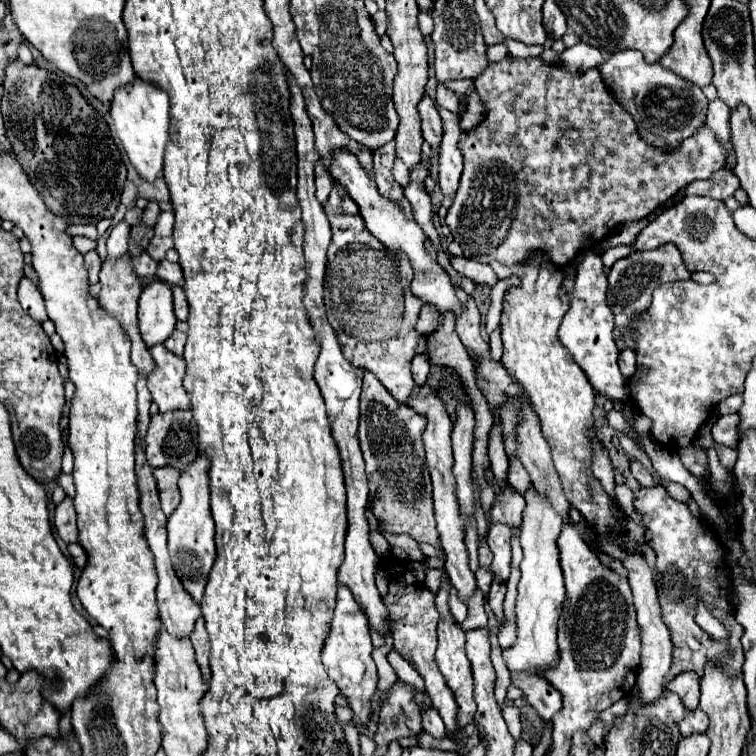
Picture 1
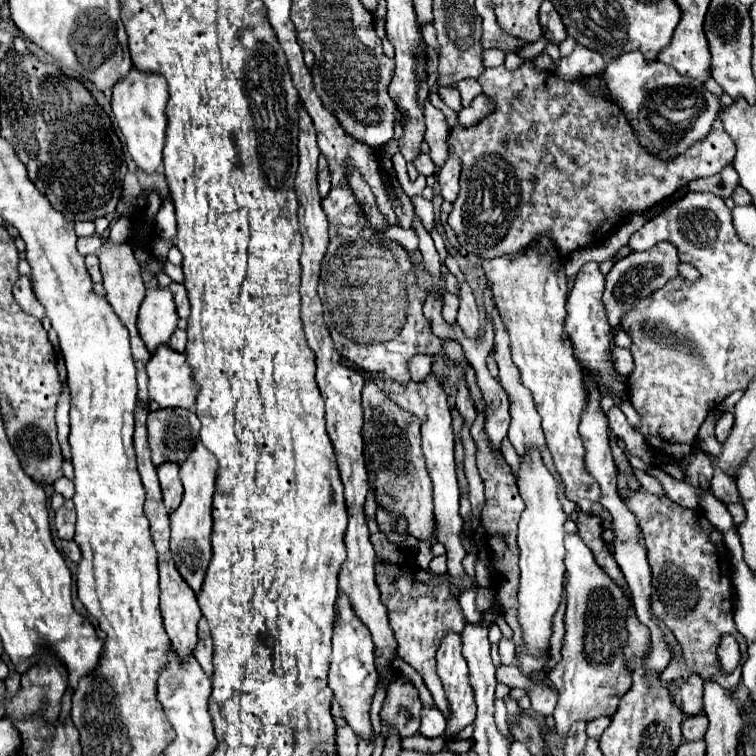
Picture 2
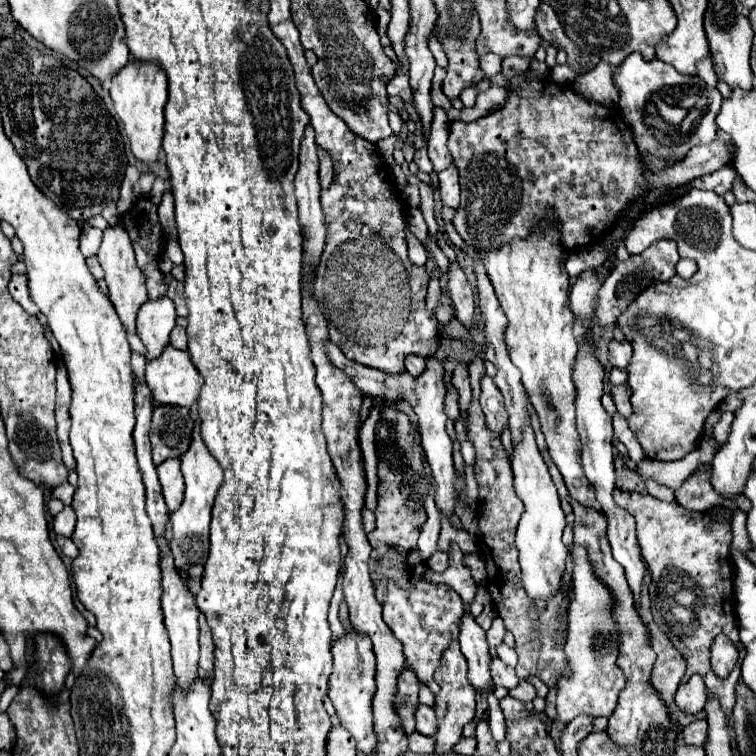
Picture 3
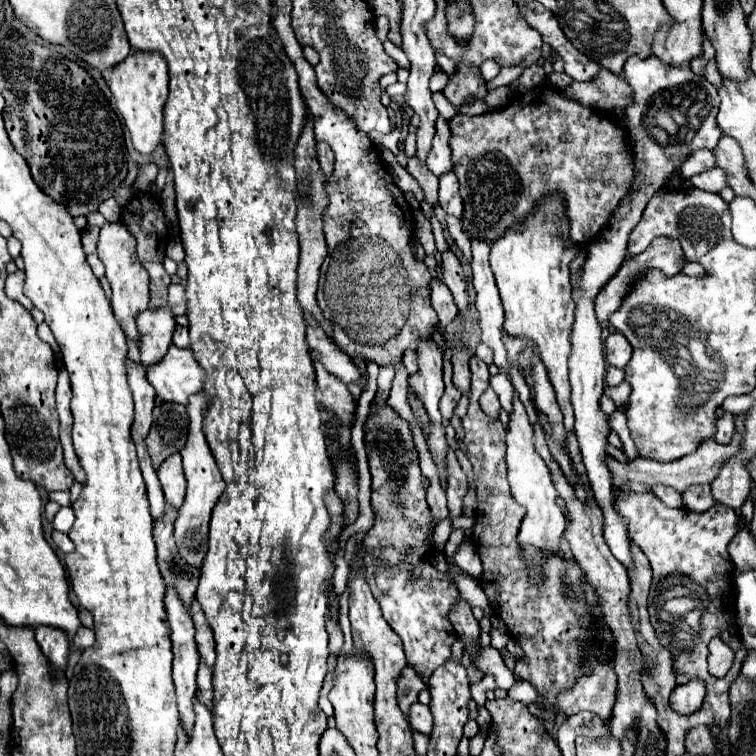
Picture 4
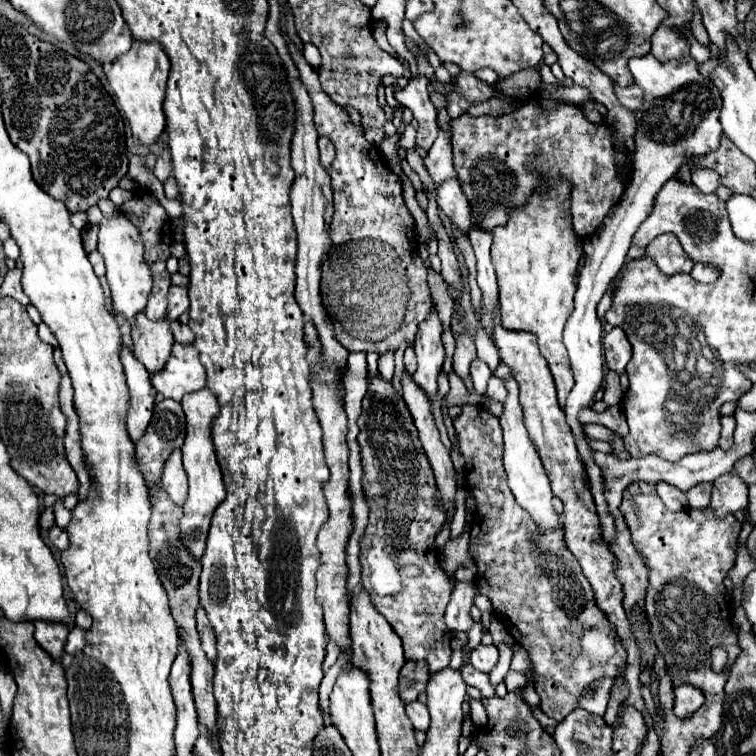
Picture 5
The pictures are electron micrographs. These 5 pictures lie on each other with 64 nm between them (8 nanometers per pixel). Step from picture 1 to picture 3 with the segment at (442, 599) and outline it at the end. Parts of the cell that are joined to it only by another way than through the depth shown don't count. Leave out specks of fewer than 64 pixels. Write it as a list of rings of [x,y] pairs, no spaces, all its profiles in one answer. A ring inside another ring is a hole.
[[[452,642],[452,648],[448,648],[448,652],[444,652],[440,666],[434,672],[434,680],[440,686],[440,692],[436,694],[436,702],[434,702],[434,710],[438,716],[438,732],[434,736],[436,738],[434,754],[450,754],[452,748],[462,738],[462,728],[474,718],[474,710],[476,710],[474,688],[472,688],[472,684],[468,684],[466,672],[468,672],[468,668],[464,664],[464,654],[460,652],[458,642]]]

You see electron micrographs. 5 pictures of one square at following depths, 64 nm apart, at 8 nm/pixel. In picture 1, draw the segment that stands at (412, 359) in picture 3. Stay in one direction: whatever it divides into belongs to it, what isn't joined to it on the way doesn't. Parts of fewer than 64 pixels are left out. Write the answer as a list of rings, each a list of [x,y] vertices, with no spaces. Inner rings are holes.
[[[418,354],[412,360],[412,378],[416,384],[424,384],[430,370],[430,358],[426,354]]]

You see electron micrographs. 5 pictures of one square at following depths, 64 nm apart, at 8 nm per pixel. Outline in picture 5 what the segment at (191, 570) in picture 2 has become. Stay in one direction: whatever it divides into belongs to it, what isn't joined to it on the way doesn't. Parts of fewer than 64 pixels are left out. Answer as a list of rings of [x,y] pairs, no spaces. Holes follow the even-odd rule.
[[[202,388],[194,394],[184,396],[180,404],[186,414],[186,440],[182,446],[182,456],[184,456],[184,468],[186,468],[188,484],[190,484],[188,500],[184,504],[184,516],[180,520],[180,526],[182,526],[180,538],[184,540],[184,546],[188,548],[188,552],[200,558],[206,548],[206,536],[208,536],[212,514],[218,508],[218,504],[226,498],[222,472],[220,472],[216,450],[212,444],[212,424],[220,412],[220,404],[218,404],[218,398],[208,388]]]

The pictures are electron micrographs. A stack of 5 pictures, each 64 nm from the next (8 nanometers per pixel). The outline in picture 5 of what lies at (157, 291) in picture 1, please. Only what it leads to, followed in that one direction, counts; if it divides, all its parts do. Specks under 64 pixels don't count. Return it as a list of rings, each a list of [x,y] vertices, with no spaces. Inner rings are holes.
[[[144,312],[134,316],[132,324],[132,340],[134,340],[134,354],[146,366],[150,374],[158,374],[164,368],[170,348],[174,344],[174,336],[170,332],[168,320],[148,320]]]

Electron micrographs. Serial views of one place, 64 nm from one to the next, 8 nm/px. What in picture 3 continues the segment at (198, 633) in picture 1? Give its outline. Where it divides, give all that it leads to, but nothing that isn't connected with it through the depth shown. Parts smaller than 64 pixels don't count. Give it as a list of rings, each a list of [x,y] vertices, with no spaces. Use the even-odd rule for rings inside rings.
[[[202,614],[198,616],[198,624],[200,624],[200,672],[208,672],[208,676],[212,676],[212,660],[214,660],[212,632]]]

